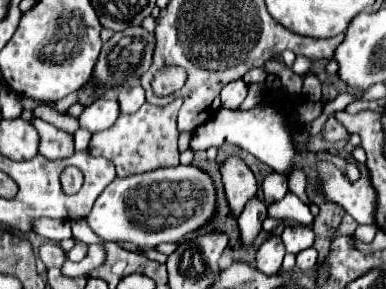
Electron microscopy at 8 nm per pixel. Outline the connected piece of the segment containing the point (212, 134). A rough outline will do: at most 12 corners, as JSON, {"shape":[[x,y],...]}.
{"shape":[[220,108],[192,150],[236,144],[274,172],[294,172],[296,148],[282,108]]}

